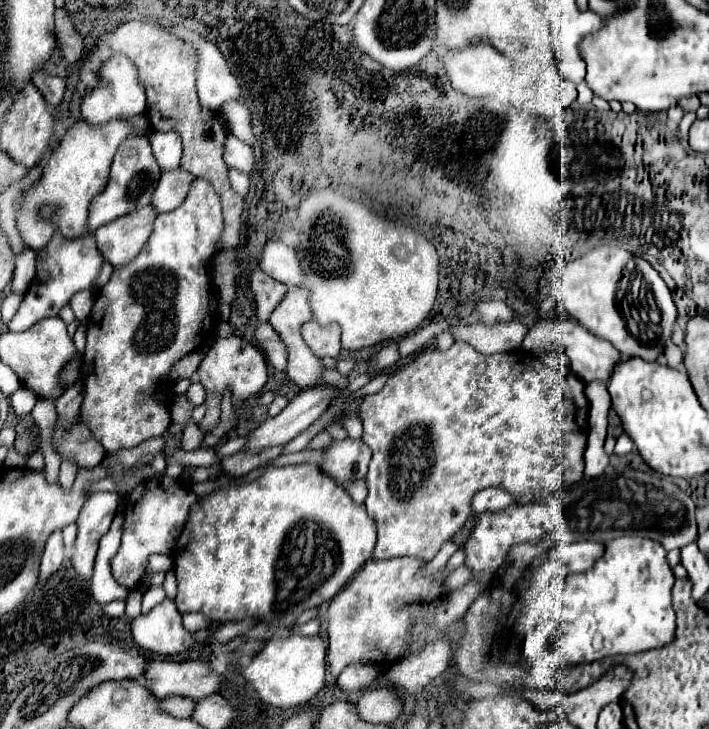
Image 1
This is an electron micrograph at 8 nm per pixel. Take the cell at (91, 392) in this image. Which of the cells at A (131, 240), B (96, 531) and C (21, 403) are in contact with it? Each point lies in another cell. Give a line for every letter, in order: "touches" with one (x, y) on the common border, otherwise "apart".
A: touches (142, 248)
B: apart
C: apart

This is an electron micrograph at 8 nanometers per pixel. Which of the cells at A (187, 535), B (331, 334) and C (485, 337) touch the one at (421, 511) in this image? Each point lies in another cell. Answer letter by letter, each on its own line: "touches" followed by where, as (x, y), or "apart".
A: touches (375, 528)
B: apart
C: touches (479, 351)

